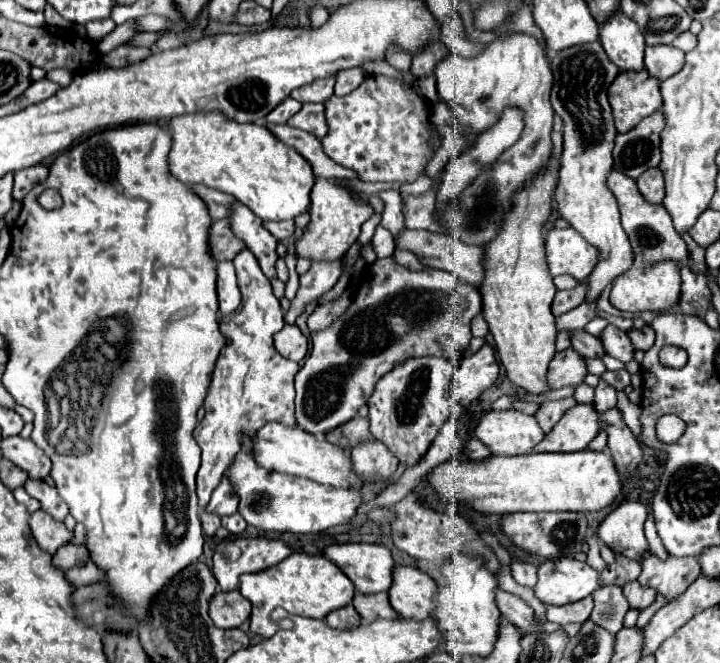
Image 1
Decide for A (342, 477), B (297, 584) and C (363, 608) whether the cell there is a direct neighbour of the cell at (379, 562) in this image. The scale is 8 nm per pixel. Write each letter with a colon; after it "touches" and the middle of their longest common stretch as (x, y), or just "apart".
A: apart
B: touches (340, 569)
C: touches (371, 593)

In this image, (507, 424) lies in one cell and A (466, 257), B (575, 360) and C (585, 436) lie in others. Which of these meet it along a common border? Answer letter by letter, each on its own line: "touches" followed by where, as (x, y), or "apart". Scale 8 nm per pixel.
A: apart
B: apart
C: touches (538, 442)

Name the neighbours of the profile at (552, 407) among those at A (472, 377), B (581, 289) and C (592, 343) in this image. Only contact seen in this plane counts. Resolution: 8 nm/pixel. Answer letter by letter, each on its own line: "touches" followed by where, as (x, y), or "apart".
A: apart
B: apart
C: apart

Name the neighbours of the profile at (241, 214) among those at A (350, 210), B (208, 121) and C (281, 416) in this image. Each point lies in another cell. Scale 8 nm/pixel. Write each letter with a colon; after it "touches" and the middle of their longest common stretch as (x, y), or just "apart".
A: apart
B: touches (251, 210)
C: touches (258, 263)

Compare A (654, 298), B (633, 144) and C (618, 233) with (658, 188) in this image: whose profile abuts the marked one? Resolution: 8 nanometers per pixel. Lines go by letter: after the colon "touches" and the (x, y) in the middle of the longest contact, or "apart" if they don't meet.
A: touches (644, 197)
B: touches (645, 171)
C: apart

